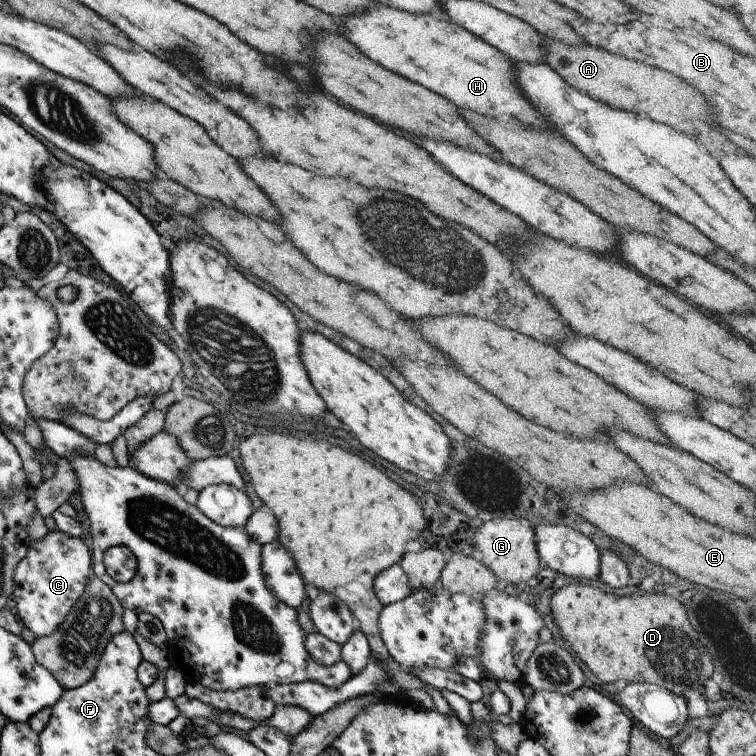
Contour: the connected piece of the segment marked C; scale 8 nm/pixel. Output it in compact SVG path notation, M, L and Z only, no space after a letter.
M52 530L41 540L27 543L25 556L17 562L12 574L11 594L20 624L31 630L35 637L47 636L57 629L92 577L91 563L90 549L84 537L71 537Z

